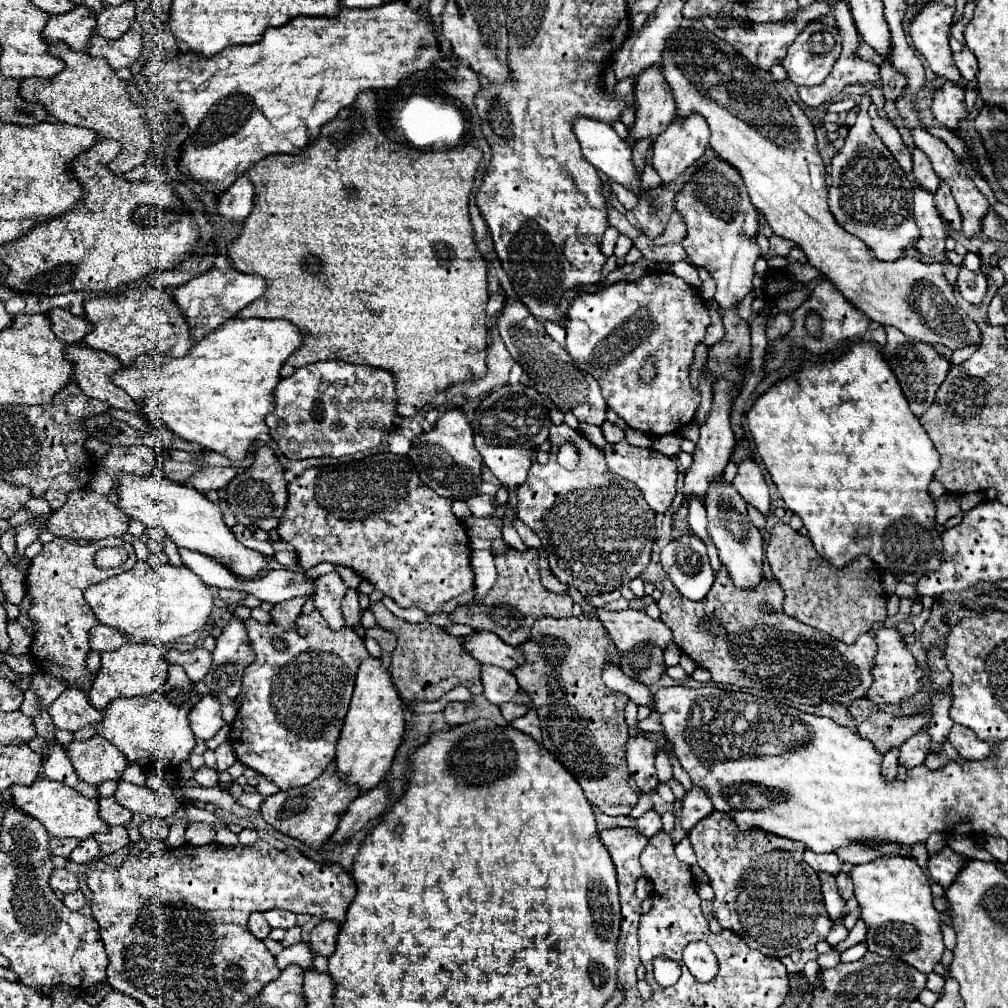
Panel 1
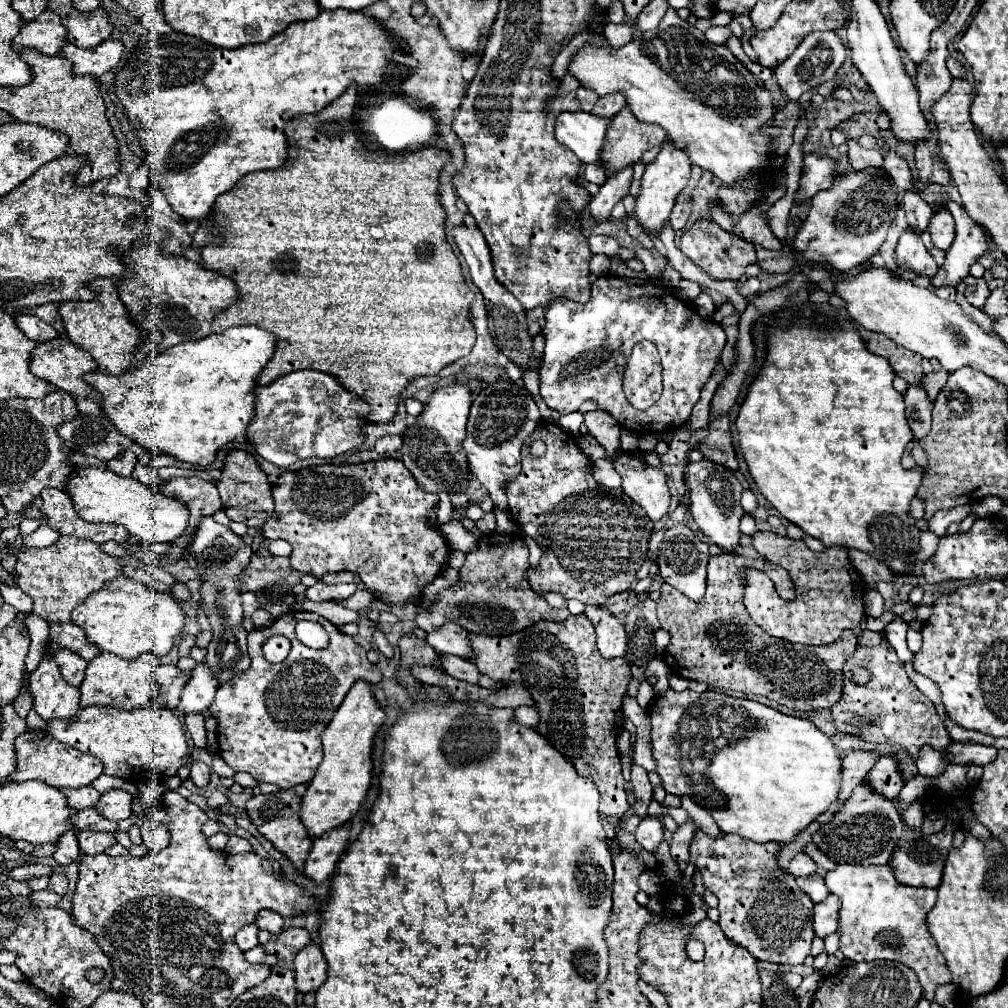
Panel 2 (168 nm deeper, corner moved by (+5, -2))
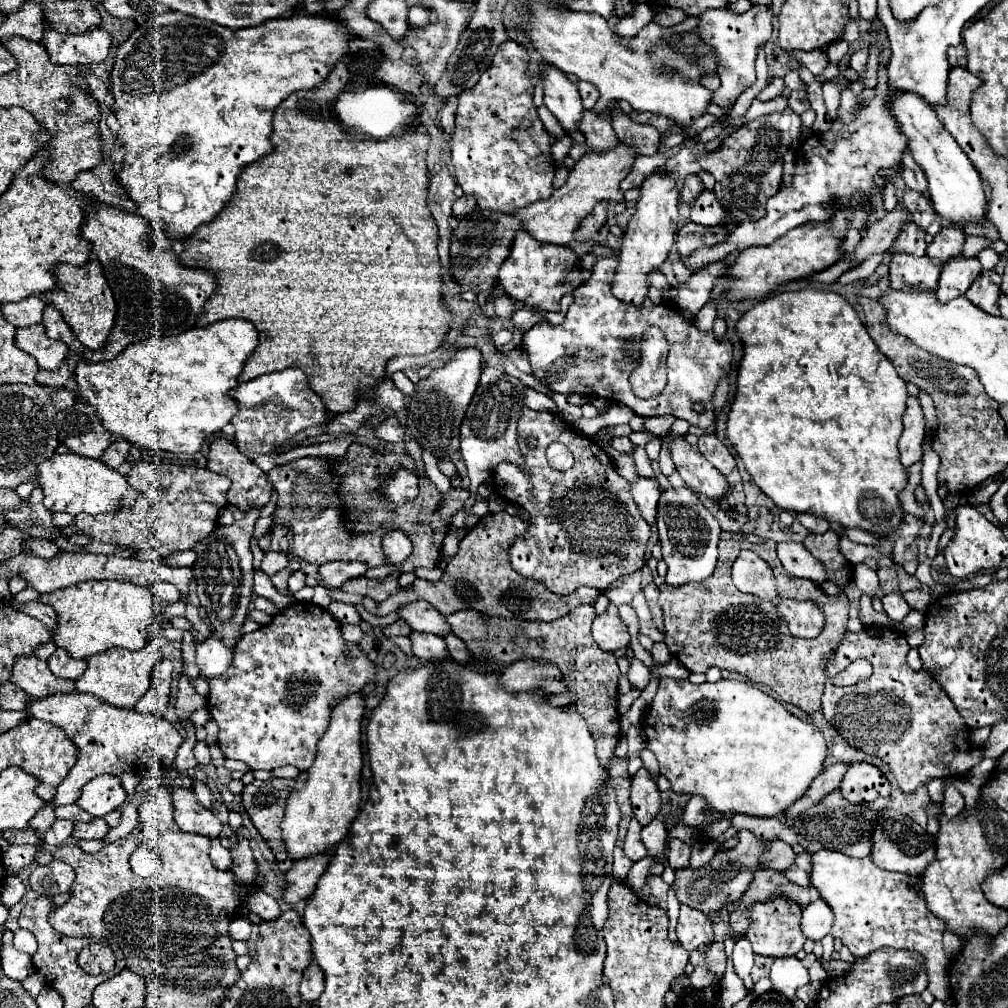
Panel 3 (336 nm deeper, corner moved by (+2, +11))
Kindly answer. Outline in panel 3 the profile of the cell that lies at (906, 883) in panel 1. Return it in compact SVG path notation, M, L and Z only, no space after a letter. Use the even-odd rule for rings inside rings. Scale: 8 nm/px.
M820 849L812 855L810 881L834 911L836 919L830 933L842 939L854 957L866 957L880 947L916 951L924 957L928 991L940 1001L946 1001L950 997L948 971L952 967L952 961L944 955L942 949L944 921L936 919L928 911L924 895L920 891L920 877L880 869L870 857L856 859L840 851Z

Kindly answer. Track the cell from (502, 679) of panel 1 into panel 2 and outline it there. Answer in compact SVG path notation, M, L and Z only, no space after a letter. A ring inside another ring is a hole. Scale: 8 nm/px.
M439 654L439 662L437 666L451 678L457 678L457 680L463 680L463 682L477 682L479 680L479 672L477 672L477 666L469 660L463 660L459 656L449 656L449 654Z

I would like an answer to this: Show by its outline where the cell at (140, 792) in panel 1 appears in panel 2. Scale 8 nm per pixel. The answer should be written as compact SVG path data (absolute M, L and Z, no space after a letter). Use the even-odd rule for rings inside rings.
M109 790L101 796L95 808L103 818L121 822L131 816L131 802L133 802L133 796L127 794L125 790Z

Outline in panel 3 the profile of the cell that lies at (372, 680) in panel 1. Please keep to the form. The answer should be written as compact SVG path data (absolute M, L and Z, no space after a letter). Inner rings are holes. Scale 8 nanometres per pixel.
M346 695L332 711L328 731L318 743L314 765L300 773L296 785L286 801L286 815L282 821L282 839L292 859L314 855L332 849L344 839L348 827L360 809L360 777L362 777L362 743L360 727L364 717L364 695Z

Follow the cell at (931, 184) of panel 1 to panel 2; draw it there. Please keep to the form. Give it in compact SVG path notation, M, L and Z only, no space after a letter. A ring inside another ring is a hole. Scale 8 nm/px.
M909 190L903 196L903 210L907 214L909 228L915 228L915 232L923 232L931 220L933 208L923 200L923 196L917 190Z

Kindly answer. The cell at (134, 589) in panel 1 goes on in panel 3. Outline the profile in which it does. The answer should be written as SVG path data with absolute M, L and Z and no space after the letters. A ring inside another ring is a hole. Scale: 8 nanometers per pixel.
M80 581L68 589L50 593L48 603L58 611L56 645L80 659L110 647L140 651L148 641L148 627L154 621L160 621L162 625L168 623L156 605L154 593L148 587L130 581Z

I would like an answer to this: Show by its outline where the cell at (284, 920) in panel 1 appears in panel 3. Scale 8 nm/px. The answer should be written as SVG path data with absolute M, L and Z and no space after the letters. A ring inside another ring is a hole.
M262 889L260 891L254 891L246 903L248 911L256 913L258 917L262 917L264 921L272 921L276 917L280 917L280 907L276 903L276 899L272 899L270 895L266 895Z

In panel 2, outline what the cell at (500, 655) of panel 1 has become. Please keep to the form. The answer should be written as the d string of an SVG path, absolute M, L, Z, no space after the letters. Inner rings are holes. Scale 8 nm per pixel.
M441 624L441 628L427 632L425 642L443 654L453 654L459 658L473 658L469 632L459 624Z

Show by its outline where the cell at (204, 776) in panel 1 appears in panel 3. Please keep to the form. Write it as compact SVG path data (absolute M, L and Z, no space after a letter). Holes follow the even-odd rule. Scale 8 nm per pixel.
M198 741L194 745L194 757L196 757L196 761L200 765L208 765L210 763L210 749L208 749L208 745L204 741Z

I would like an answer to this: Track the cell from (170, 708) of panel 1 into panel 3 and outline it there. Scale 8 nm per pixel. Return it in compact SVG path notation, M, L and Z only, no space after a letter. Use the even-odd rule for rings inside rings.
M70 693L70 695L50 695L40 701L32 701L26 709L28 717L42 719L46 723L54 723L62 727L68 737L80 749L78 763L68 773L68 777L60 783L58 793L54 797L54 805L68 805L80 799L82 787L104 773L122 775L124 771L140 771L150 763L170 765L176 757L178 747L184 743L178 727L162 717L152 713L138 713L136 709L122 709L100 701L94 695Z

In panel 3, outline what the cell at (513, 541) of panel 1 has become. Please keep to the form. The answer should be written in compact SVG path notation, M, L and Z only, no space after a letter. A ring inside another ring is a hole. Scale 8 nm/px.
M492 367L482 369L478 389L468 405L468 411L460 427L460 453L464 457L472 487L478 487L486 479L490 479L494 467L500 465L502 461L510 461L510 463L524 461L518 447L516 427L518 427L518 419L522 417L522 409L526 407L526 399L524 399L526 389L528 387L520 379L506 375L500 369L492 369Z

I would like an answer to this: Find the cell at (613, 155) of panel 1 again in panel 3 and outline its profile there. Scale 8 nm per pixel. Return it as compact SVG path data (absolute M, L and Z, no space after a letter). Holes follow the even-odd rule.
M540 67L540 73L544 73L544 105L556 115L566 131L578 131L578 123L586 111L578 87L556 67Z

